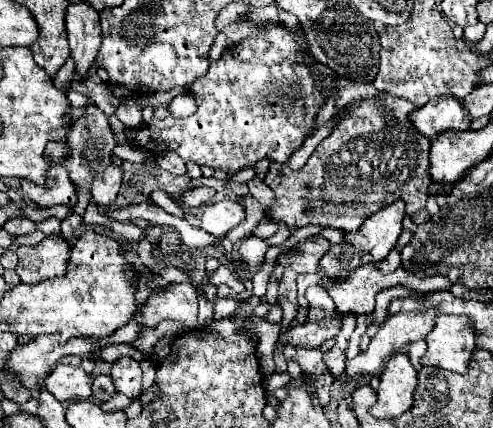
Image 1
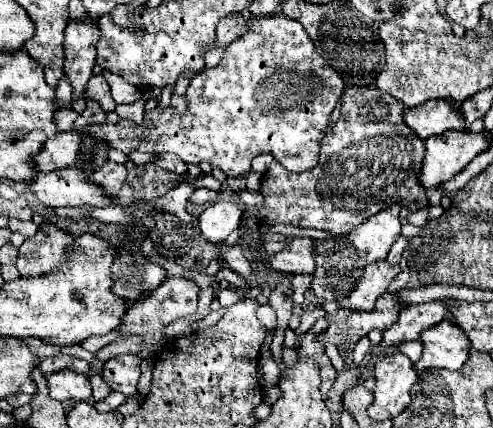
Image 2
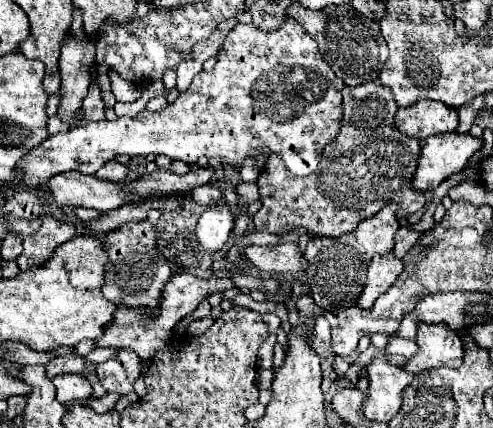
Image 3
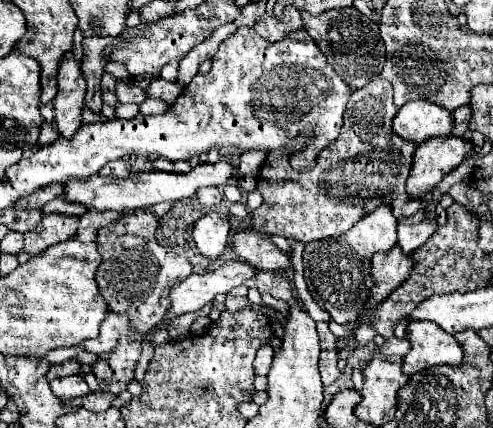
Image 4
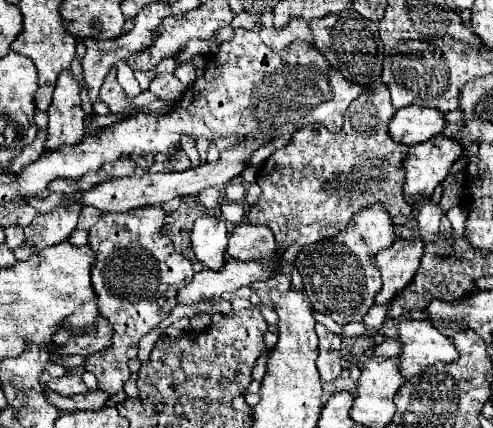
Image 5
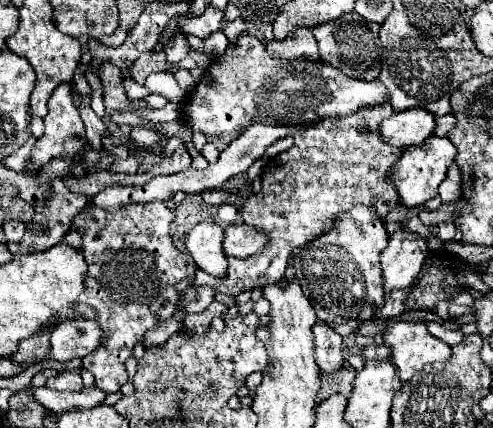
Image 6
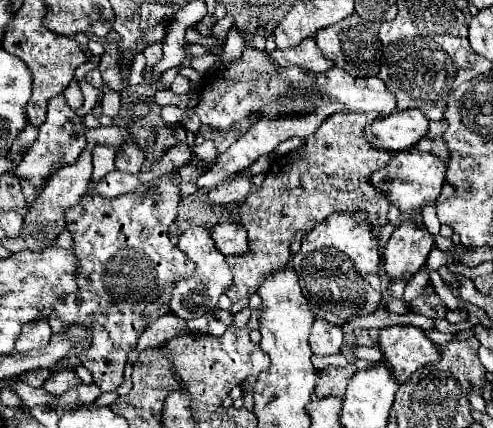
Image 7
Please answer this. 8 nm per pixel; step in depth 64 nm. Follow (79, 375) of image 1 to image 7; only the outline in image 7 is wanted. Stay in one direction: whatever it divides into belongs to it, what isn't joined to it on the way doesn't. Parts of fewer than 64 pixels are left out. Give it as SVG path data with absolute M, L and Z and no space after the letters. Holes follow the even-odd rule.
M64 368L64 370L54 370L52 376L44 382L44 390L48 390L54 396L64 394L66 390L80 386L82 380L76 376L76 372L72 368Z

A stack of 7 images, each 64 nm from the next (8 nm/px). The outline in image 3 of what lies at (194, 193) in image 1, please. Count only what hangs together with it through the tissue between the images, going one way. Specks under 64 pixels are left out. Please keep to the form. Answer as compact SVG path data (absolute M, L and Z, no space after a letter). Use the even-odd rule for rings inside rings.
M200 186L200 188L192 190L190 196L192 196L192 200L198 202L200 206L208 206L208 204L210 204L210 188L208 188L208 186Z

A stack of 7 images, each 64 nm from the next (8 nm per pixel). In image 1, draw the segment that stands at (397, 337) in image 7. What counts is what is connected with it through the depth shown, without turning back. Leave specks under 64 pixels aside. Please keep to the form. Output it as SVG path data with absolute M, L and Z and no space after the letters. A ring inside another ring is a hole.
M438 314L432 332L426 336L428 350L422 364L458 374L468 372L472 352L476 350L476 336L468 316Z

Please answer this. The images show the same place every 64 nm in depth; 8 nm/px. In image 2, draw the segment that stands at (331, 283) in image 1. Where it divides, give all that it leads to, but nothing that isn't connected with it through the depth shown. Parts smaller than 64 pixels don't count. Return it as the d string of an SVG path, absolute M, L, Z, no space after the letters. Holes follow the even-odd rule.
M384 260L376 264L368 264L356 286L346 296L338 298L340 308L372 312L376 300L388 290L390 280L394 280L398 274L400 274L400 266L388 266ZM296 274L292 278L292 284L294 284L294 302L298 306L302 306L304 302L304 292L310 288L312 284L312 274Z

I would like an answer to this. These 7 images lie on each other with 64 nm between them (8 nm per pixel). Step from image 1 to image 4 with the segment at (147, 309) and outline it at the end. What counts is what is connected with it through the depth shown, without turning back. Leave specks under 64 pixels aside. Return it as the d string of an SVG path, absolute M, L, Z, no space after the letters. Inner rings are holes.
M226 262L226 264L222 264L218 270L212 270L212 272L206 272L206 274L190 274L188 278L184 278L182 282L178 282L178 284L174 284L174 286L170 288L170 308L168 308L168 312L164 314L162 322L160 322L156 328L152 328L148 334L140 334L140 336L136 336L136 338L138 338L140 342L152 344L152 348L166 344L166 342L170 340L170 336L168 336L168 326L170 326L178 316L182 316L182 314L186 314L186 312L196 312L196 310L200 310L202 306L206 306L208 302L212 302L218 294L228 294L232 288L236 288L236 286L244 284L248 278L252 278L254 272L256 272L256 270L254 270L250 264ZM110 312L100 324L100 336L94 340L86 340L82 346L94 354L106 354L116 348L122 336L130 336L130 334L132 334L130 318L118 312Z

